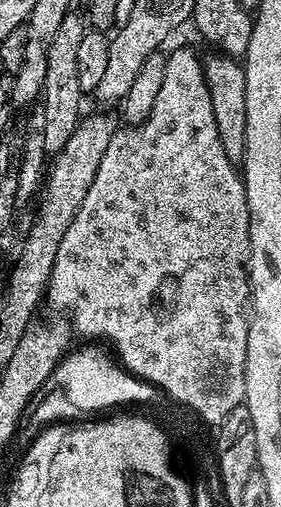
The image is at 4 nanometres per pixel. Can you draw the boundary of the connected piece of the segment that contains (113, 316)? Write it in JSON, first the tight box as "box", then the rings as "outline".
{"box":[47,48,251,425],"outline":[[[177,48],[165,57],[167,71],[163,74],[163,90],[151,106],[151,114],[140,126],[118,127],[116,134],[107,142],[107,151],[95,170],[95,182],[79,206],[79,214],[67,226],[63,242],[59,242],[59,254],[55,254],[55,266],[51,270],[47,289],[47,304],[57,312],[69,315],[72,331],[86,336],[89,342],[104,342],[115,353],[122,368],[131,375],[154,384],[189,409],[206,425],[224,424],[231,410],[245,403],[245,363],[247,362],[247,334],[251,315],[251,293],[249,290],[249,207],[245,197],[245,181],[238,165],[223,154],[223,142],[219,142],[219,130],[215,127],[215,110],[211,106],[211,90],[207,88],[205,65],[202,57],[189,48]]]}

